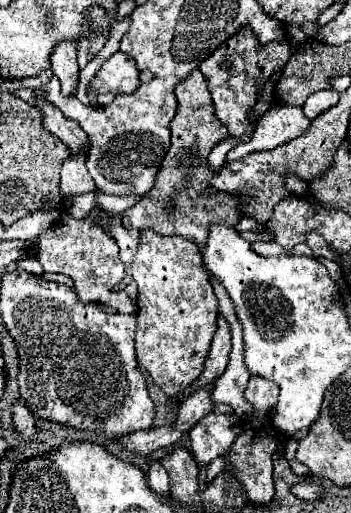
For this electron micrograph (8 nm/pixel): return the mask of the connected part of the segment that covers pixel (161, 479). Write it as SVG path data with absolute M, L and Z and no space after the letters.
M156 461L148 469L148 485L156 495L168 495L170 485L168 485L168 473L162 469L162 465Z

